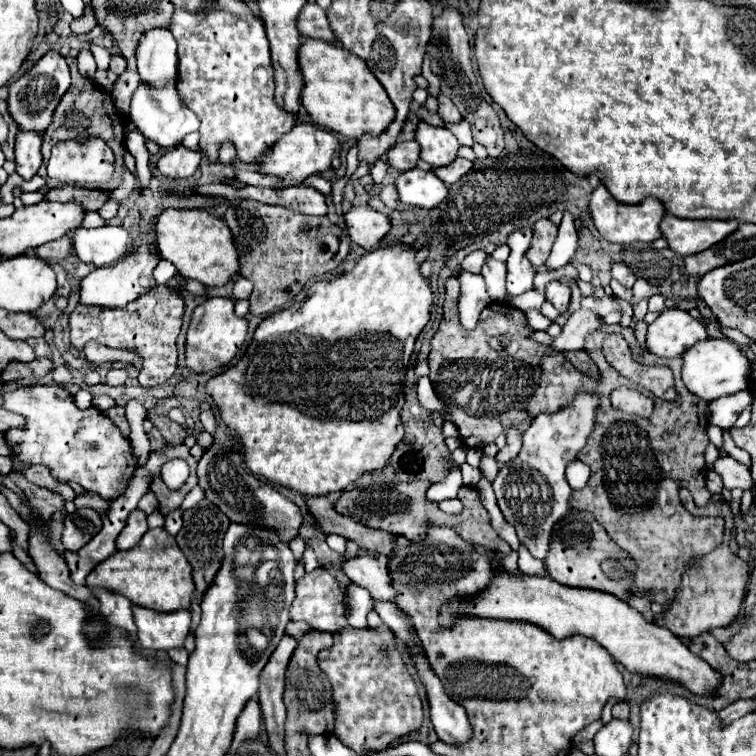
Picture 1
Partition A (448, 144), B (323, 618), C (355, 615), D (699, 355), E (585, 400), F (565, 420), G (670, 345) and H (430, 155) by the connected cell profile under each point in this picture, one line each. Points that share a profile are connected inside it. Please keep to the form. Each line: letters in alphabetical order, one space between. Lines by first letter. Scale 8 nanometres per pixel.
A H
B
C
D
E F
G

